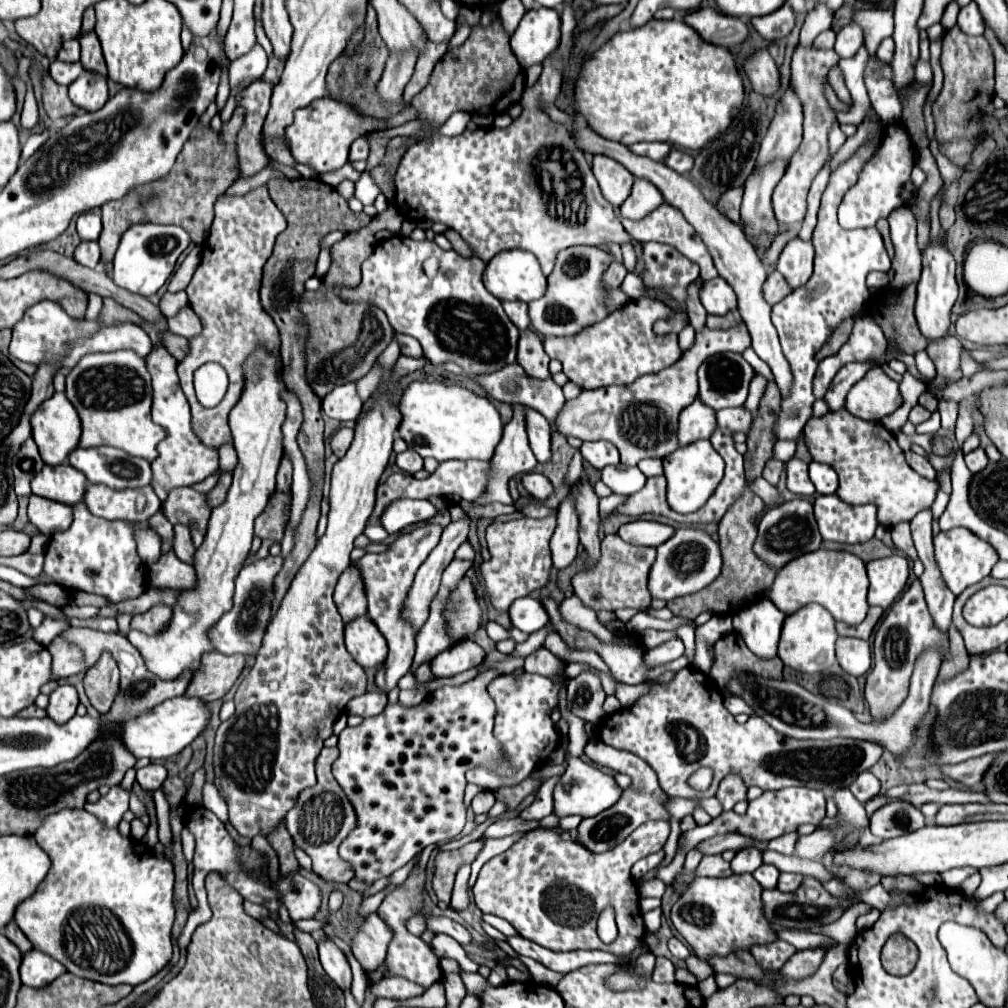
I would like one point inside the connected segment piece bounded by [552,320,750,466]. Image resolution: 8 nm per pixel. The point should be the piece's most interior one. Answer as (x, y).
(640, 419)

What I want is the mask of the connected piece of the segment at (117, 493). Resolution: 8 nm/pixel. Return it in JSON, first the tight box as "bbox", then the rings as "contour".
{"bbox":[84,482,160,522],"contour":[[[90,482],[84,492],[84,504],[94,516],[126,522],[146,522],[160,508],[160,500],[152,486],[140,490],[112,490]]]}

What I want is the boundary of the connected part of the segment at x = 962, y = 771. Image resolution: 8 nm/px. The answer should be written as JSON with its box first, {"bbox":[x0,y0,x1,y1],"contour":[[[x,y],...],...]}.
{"bbox":[940,754,996,788],"contour":[[[986,754],[968,762],[962,762],[958,766],[944,766],[940,768],[944,774],[948,774],[950,778],[956,778],[960,782],[964,782],[970,788],[982,788],[982,778],[984,778],[984,770],[988,770],[988,766],[992,766],[992,758],[996,758],[996,754]]]}

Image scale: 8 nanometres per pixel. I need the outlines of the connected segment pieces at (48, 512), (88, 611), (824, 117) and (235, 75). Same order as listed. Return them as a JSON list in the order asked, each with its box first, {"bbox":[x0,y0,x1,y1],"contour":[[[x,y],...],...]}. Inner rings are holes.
[{"bbox":[28,496,72,536],"contour":[[[30,496],[28,504],[30,522],[46,536],[68,530],[72,524],[72,508],[54,500],[46,500],[42,496]]]},{"bbox":[64,604,98,618],"contour":[[[66,604],[64,608],[64,614],[68,618],[92,618],[98,614],[98,608],[94,606],[76,606],[76,604]]]},{"bbox":[772,44,838,224],"contour":[[[798,44],[792,56],[792,88],[796,90],[796,94],[802,100],[804,106],[804,140],[800,144],[800,148],[796,150],[796,154],[790,158],[790,164],[786,168],[784,178],[778,182],[774,196],[772,196],[772,206],[774,206],[774,214],[782,224],[794,224],[794,222],[802,222],[804,214],[806,214],[806,196],[812,184],[812,178],[822,170],[824,162],[828,160],[830,148],[828,148],[828,132],[832,128],[832,124],[836,122],[836,112],[830,108],[826,96],[824,96],[824,84],[826,84],[826,76],[828,70],[838,62],[838,54],[834,50],[826,50],[826,48],[816,48],[814,44],[810,46],[802,46]]]},{"bbox":[230,44,266,86],"contour":[[[256,44],[252,52],[244,54],[244,58],[236,58],[230,62],[230,86],[236,86],[244,78],[262,78],[266,64],[266,52],[260,44]]]}]

